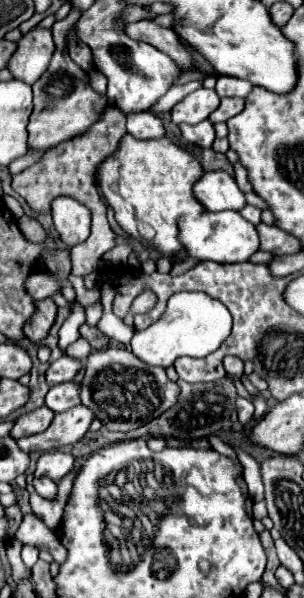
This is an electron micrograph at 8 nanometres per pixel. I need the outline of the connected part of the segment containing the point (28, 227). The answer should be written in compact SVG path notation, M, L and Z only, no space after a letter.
M24 215L17 219L17 224L25 238L33 243L43 243L47 234L40 223Z

